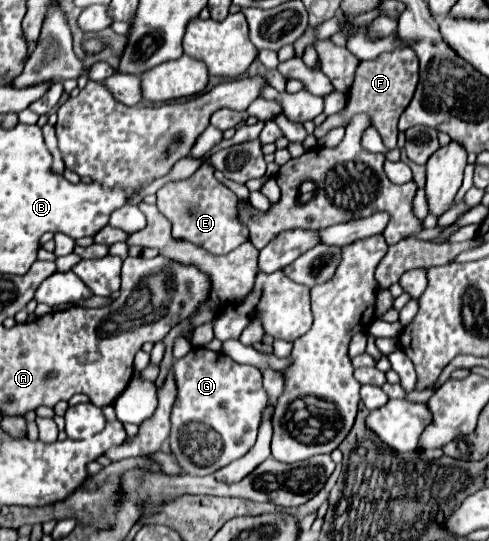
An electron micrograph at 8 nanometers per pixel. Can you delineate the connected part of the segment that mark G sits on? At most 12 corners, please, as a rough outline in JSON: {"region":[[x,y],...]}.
{"region":[[204,348],[172,370],[170,450],[206,476],[244,456],[260,370]]}

